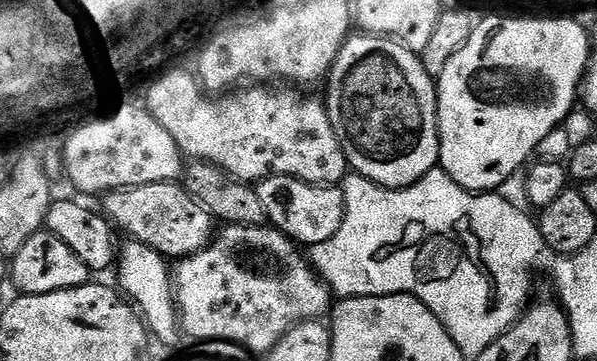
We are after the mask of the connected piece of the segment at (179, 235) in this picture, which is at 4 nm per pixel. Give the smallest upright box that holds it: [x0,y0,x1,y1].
[101,181,217,261]

